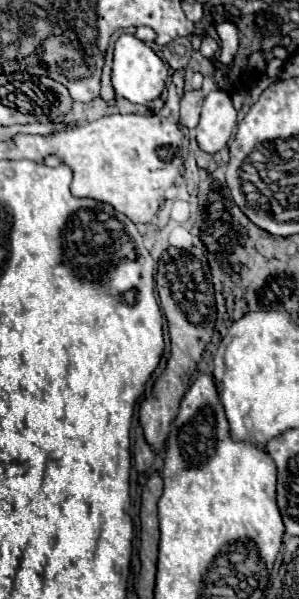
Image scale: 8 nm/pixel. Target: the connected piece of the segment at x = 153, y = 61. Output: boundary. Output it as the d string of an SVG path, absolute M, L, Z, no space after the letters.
M121 34L115 52L113 52L113 70L111 70L111 82L117 96L127 98L135 104L147 104L151 100L157 100L161 92L165 90L167 82L167 66L165 62L141 40L137 40L133 34Z

